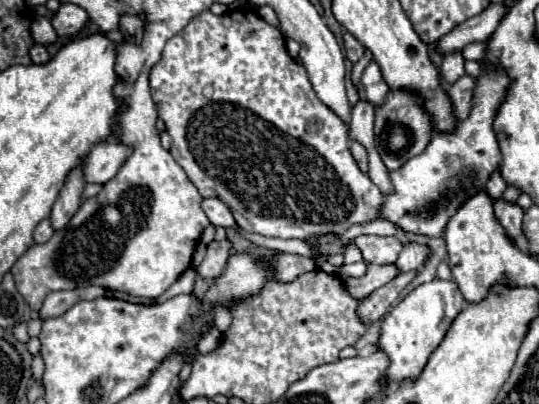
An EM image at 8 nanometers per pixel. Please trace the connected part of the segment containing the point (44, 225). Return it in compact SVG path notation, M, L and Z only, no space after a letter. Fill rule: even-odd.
M46 218L46 220L42 220L42 222L36 226L36 230L34 230L34 242L36 242L36 244L48 242L48 240L52 238L52 234L54 234L54 230L52 230L52 226L50 226L50 220Z

